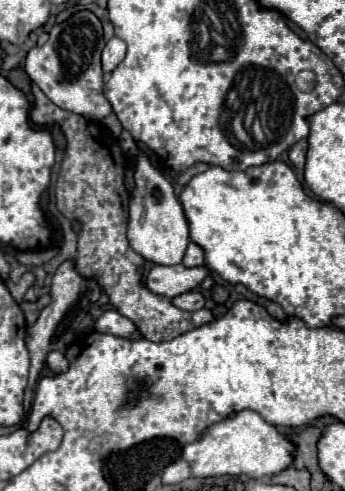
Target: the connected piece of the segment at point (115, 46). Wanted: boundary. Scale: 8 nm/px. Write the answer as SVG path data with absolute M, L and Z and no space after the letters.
M113 37L111 41L107 41L103 49L103 71L111 73L125 59L125 51L127 51L127 45L119 37Z

